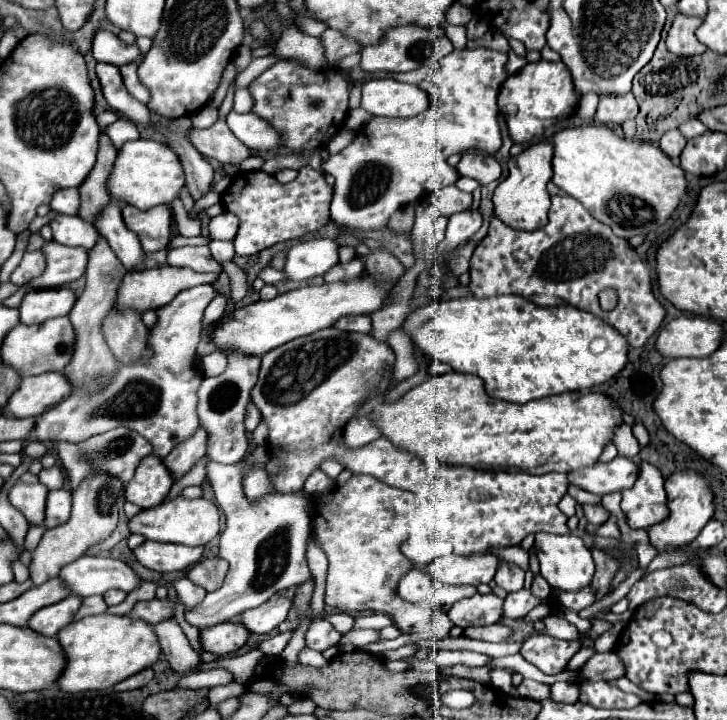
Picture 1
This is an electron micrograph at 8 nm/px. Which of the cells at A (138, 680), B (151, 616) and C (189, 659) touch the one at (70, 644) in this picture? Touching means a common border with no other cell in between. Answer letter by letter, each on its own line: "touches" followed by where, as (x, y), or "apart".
A: touches (130, 675)
B: touches (140, 620)
C: touches (158, 639)

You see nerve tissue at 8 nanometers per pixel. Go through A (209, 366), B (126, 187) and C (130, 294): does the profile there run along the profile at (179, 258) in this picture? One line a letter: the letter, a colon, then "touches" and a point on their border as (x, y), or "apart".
A: apart
B: apart
C: touches (192, 269)

